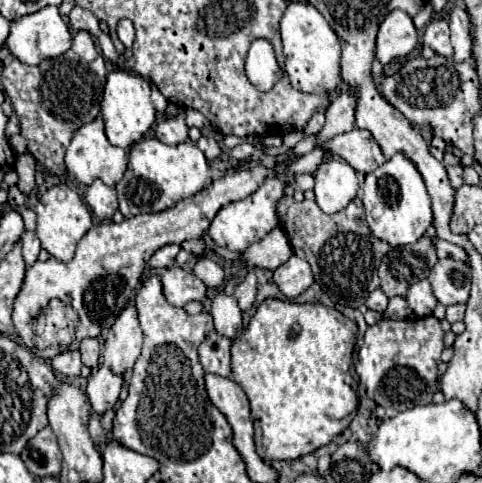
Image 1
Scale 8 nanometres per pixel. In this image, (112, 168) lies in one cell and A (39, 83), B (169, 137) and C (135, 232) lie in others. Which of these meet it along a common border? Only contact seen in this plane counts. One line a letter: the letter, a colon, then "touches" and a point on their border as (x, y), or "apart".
A: touches (71, 139)
B: apart
C: apart

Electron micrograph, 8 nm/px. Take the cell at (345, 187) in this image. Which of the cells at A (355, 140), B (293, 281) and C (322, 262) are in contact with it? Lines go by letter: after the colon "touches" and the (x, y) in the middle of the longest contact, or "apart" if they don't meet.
A: touches (345, 162)
B: apart
C: touches (334, 212)

